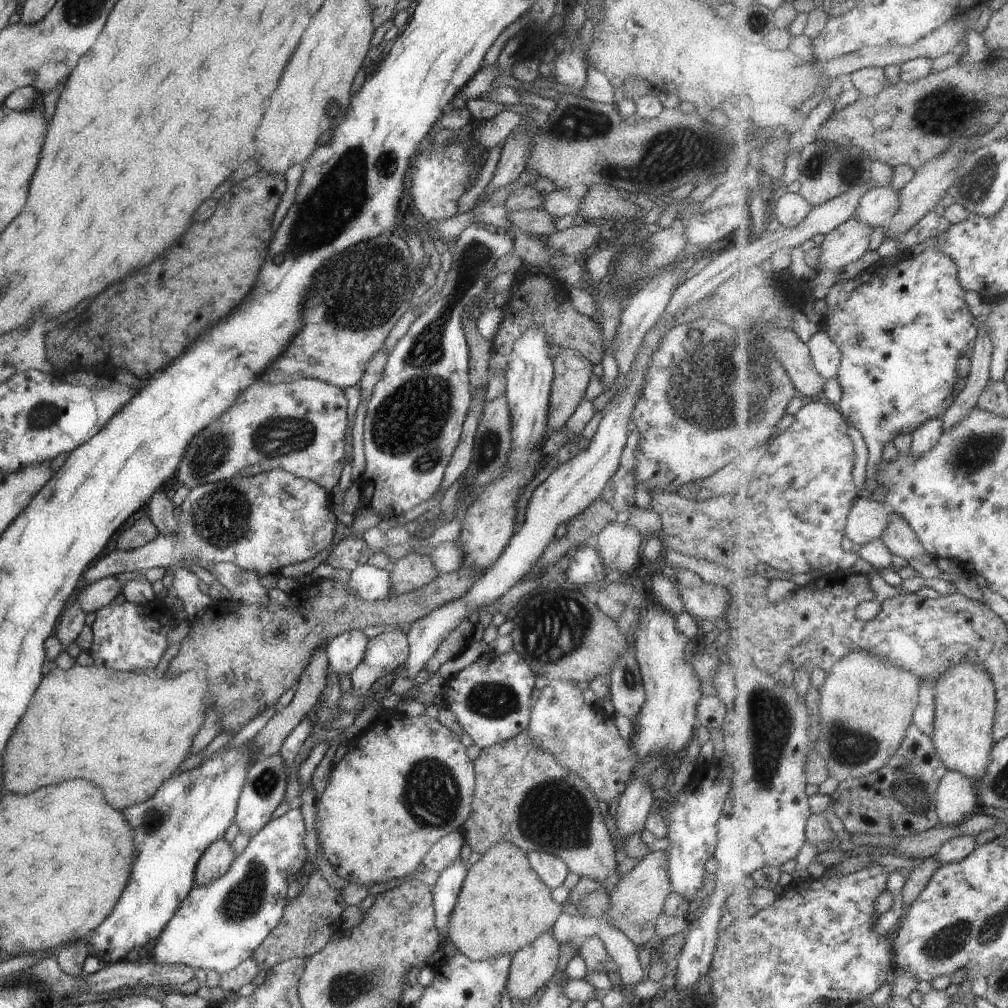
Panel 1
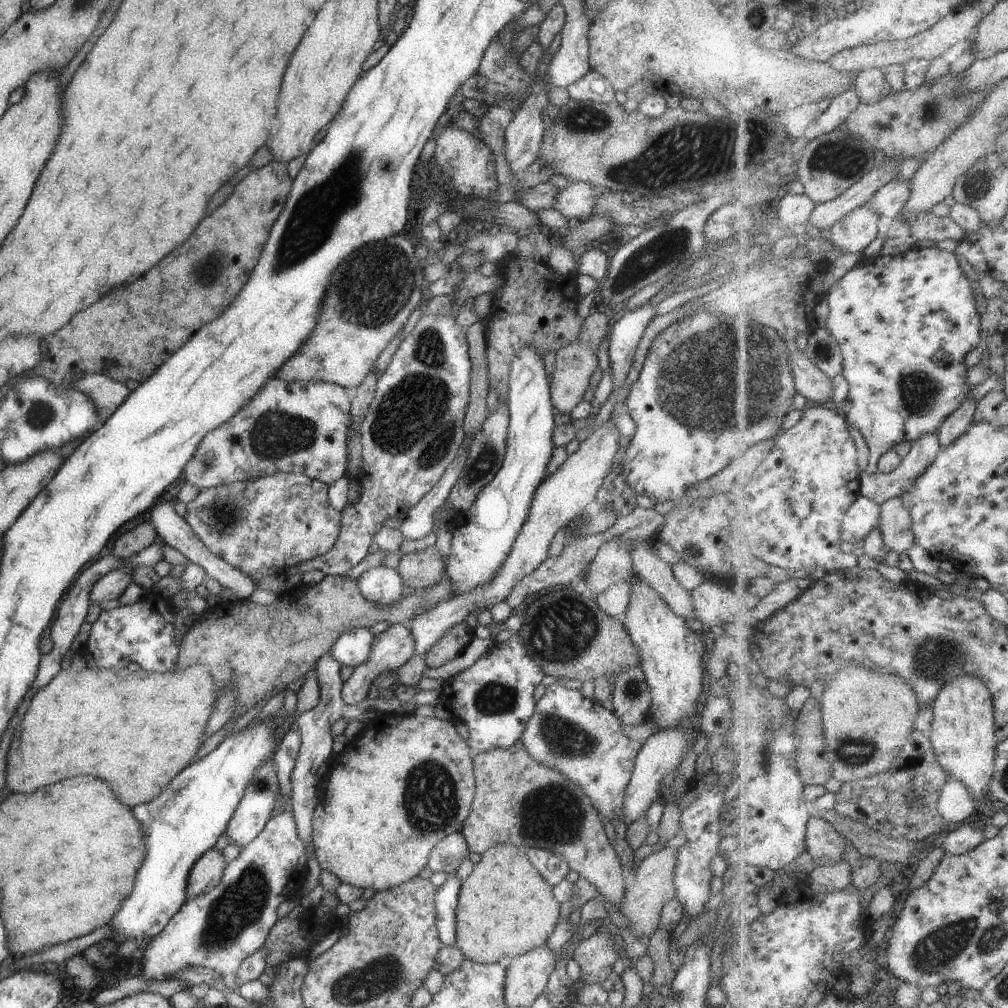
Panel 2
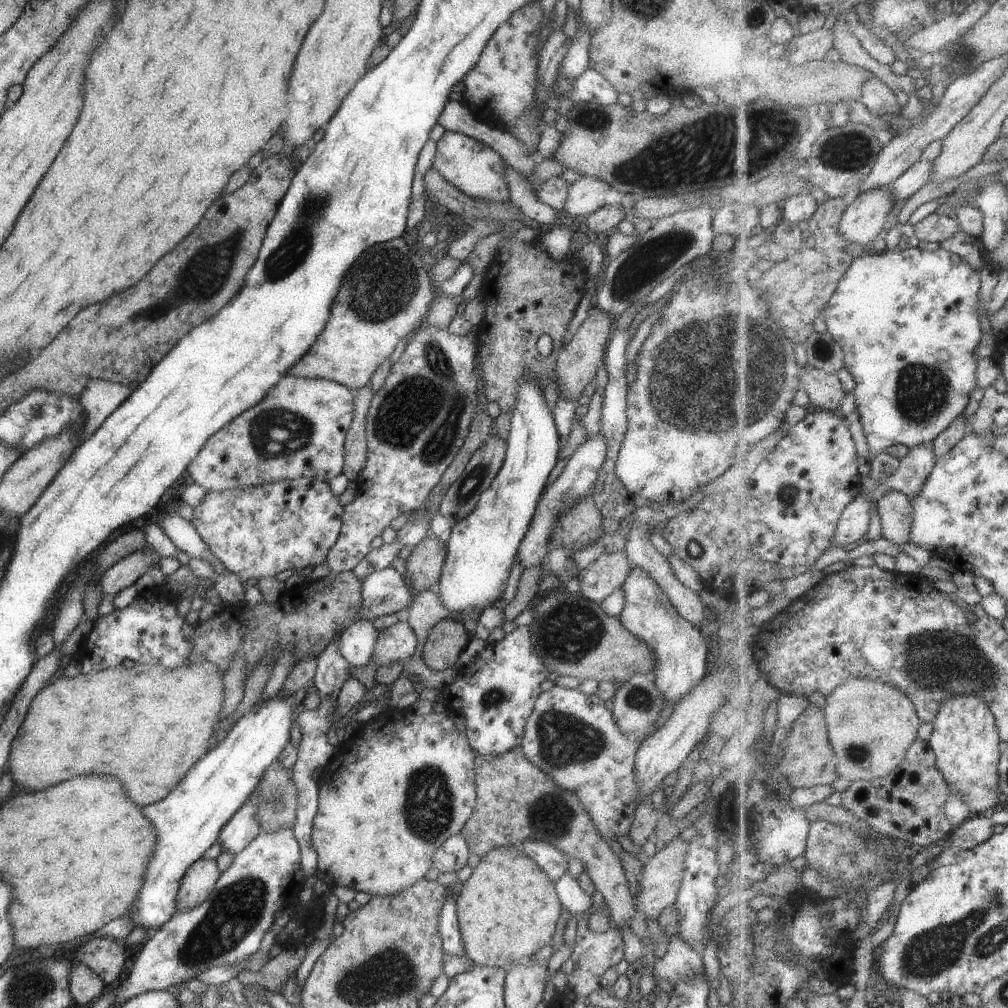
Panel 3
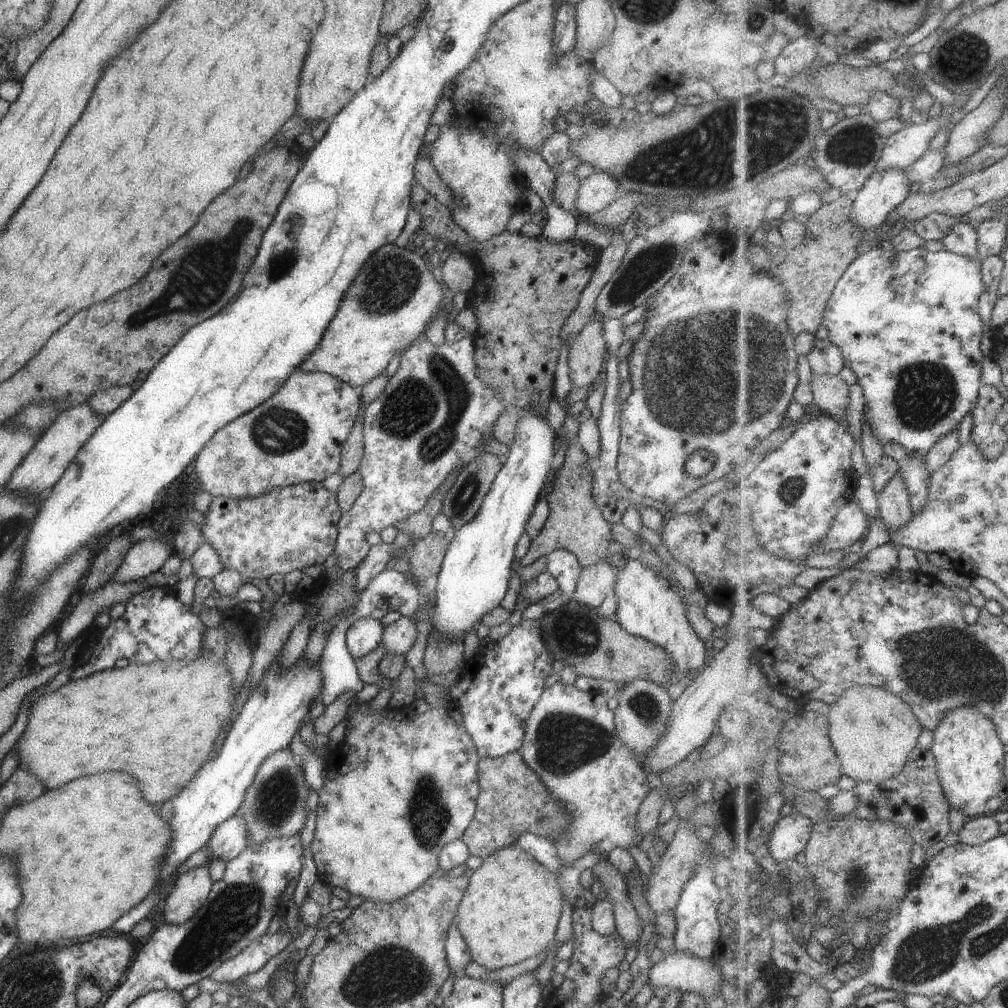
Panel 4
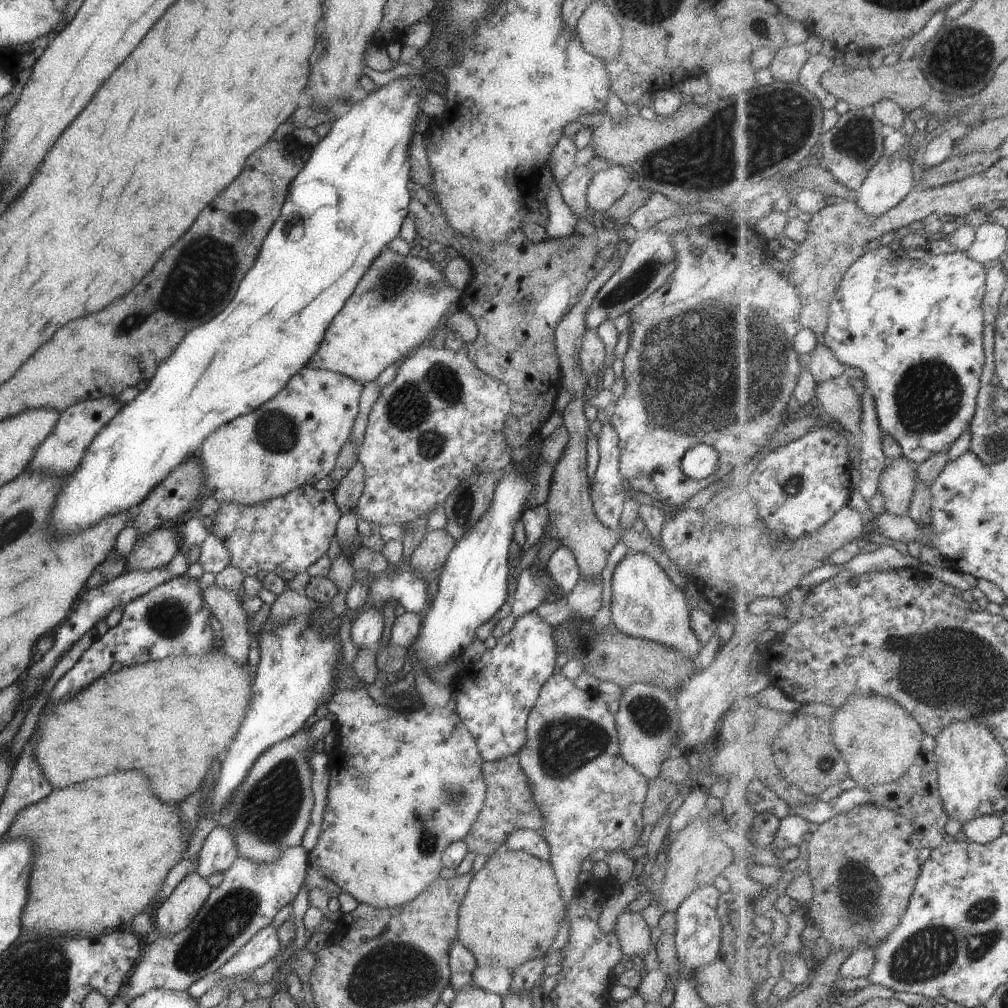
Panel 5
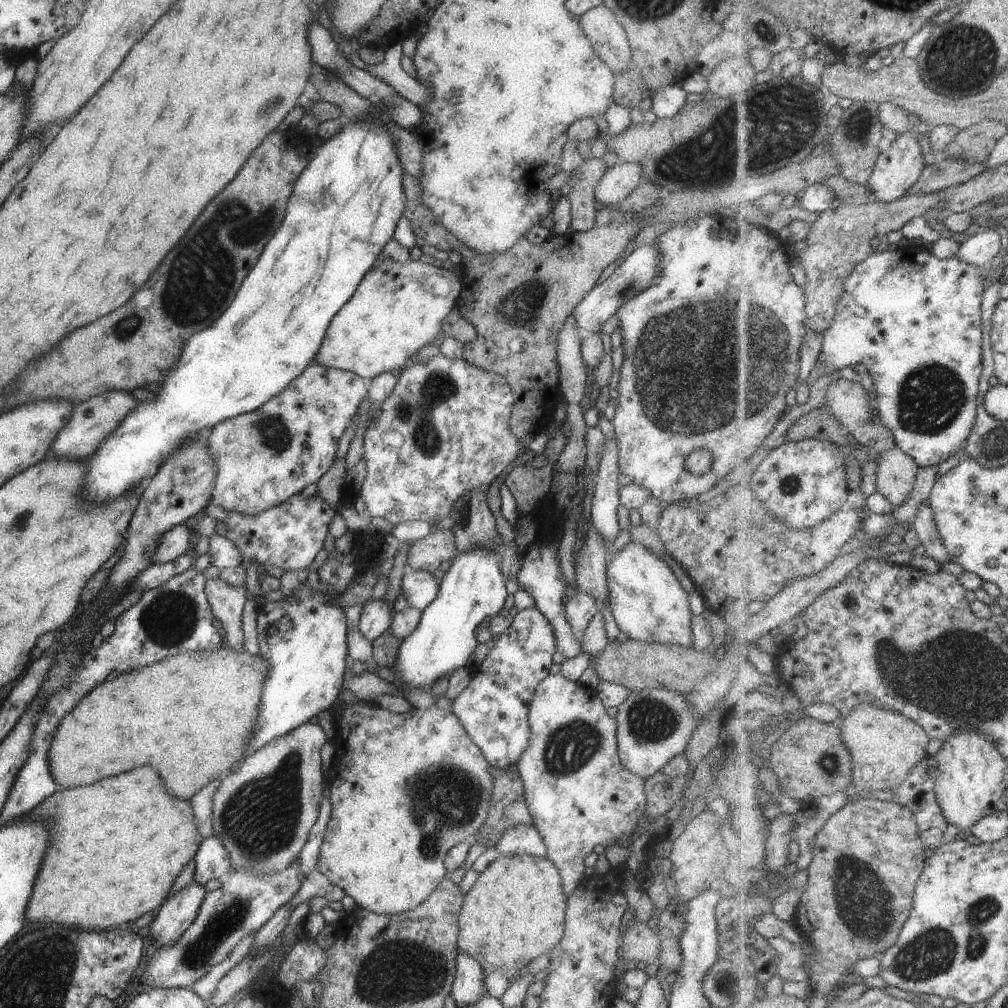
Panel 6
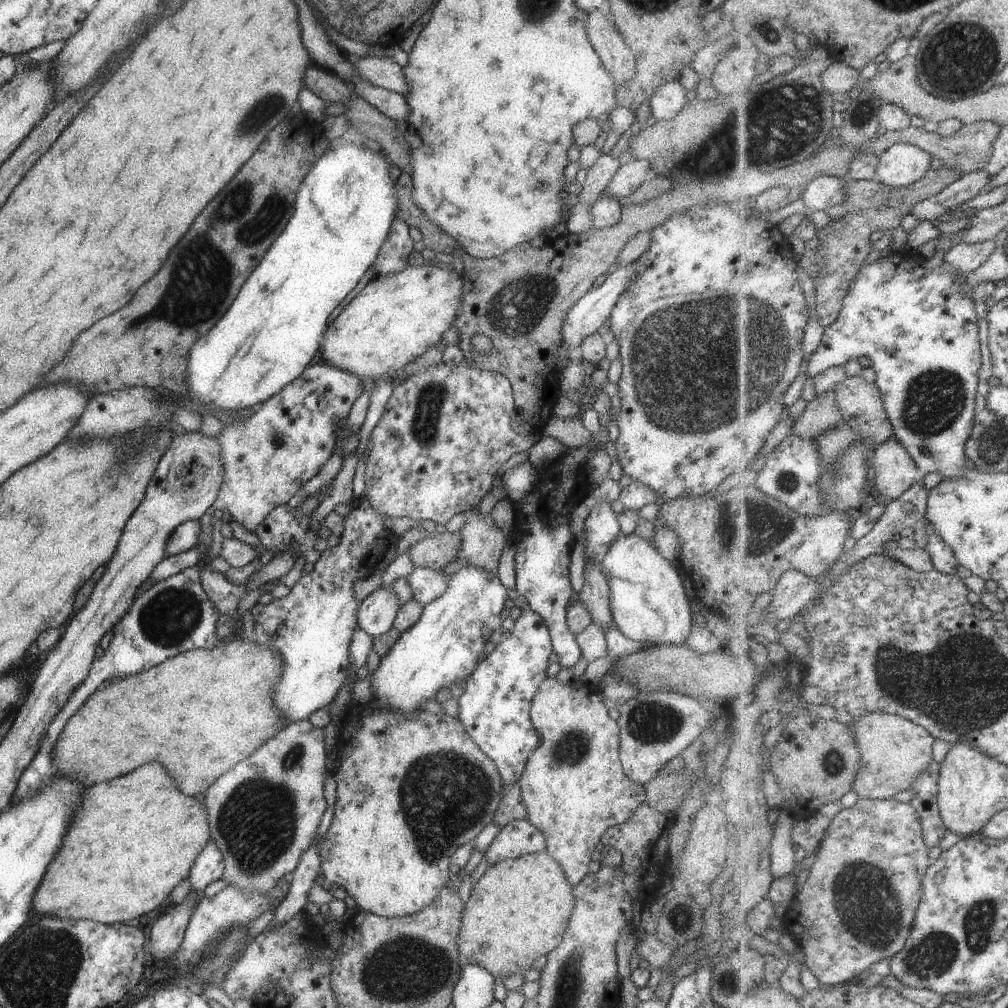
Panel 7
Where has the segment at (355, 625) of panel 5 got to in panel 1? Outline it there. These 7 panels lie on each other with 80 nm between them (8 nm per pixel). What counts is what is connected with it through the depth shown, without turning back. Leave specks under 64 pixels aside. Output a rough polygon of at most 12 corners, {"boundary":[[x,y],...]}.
{"boundary":[[361,630],[337,634],[325,647],[328,669],[346,676],[369,639]]}

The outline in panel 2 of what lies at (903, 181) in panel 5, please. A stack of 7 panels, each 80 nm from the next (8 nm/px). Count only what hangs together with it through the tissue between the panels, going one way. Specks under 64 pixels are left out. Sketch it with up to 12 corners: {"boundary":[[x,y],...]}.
{"boundary":[[865,203],[828,232],[840,256],[863,252],[881,216]]}

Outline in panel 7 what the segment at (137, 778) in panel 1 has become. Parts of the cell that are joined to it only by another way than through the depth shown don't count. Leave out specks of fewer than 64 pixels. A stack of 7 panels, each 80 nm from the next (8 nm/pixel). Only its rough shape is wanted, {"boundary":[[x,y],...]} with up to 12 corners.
{"boundary":[[231,636],[103,684],[54,774],[163,762],[179,794],[286,726],[281,660]]}

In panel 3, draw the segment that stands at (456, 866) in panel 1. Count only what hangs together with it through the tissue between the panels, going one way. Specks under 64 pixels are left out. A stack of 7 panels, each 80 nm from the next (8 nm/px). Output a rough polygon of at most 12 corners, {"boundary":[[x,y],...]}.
{"boundary":[[455,899],[439,909],[438,934],[442,950],[465,956],[458,929]]}

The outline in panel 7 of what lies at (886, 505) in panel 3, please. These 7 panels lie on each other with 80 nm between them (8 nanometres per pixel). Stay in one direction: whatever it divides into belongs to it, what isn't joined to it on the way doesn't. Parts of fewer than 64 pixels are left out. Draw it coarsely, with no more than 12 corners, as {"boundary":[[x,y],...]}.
{"boundary":[[894,435],[873,451],[874,490],[893,502],[922,475]]}

